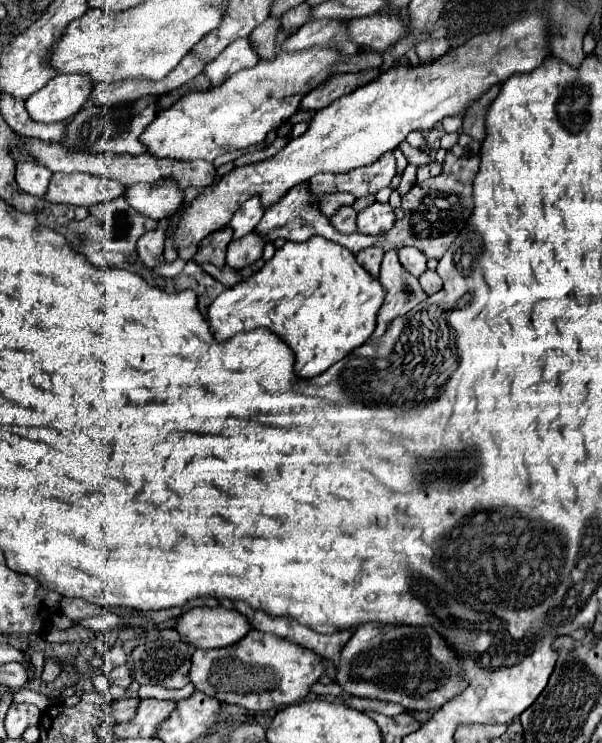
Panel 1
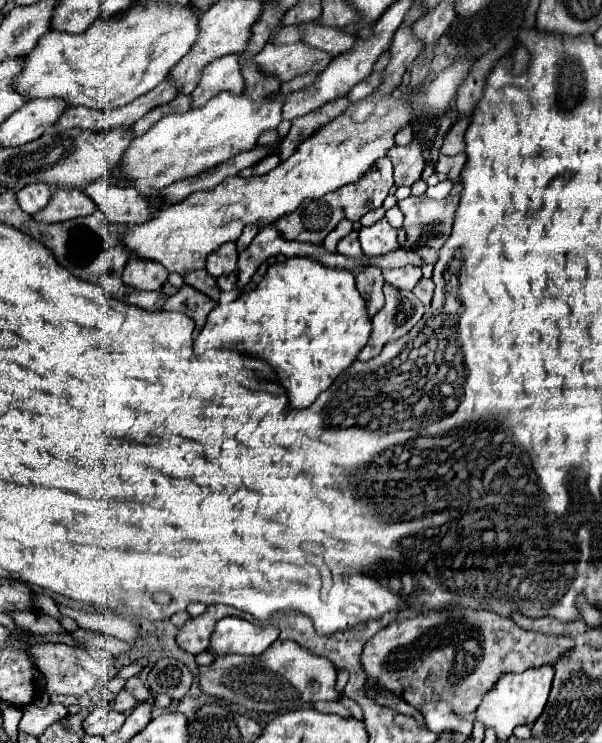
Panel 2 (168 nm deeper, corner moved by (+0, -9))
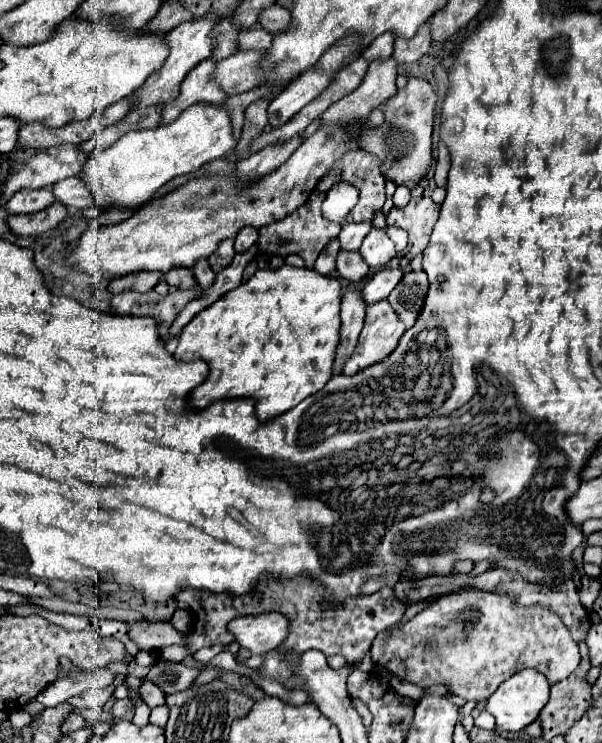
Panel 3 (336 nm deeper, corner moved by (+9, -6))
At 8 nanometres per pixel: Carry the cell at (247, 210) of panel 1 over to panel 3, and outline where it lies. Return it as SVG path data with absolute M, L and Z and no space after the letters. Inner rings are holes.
M243 228L239 236L235 238L235 250L237 252L247 252L255 242L259 240L259 234L255 228Z

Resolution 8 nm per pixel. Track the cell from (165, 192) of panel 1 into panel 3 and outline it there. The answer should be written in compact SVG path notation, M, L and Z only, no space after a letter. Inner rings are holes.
M79 178L59 180L59 184L53 184L53 194L55 194L55 200L59 204L73 208L73 210L95 206L89 190L85 188L83 180L79 180Z

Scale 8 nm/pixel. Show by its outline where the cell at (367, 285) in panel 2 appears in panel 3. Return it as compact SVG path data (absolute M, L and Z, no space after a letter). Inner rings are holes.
M349 290L343 296L341 302L341 330L339 330L339 346L335 352L335 362L333 362L333 374L343 372L343 364L347 362L347 356L355 350L359 332L363 328L365 320L365 302L361 300L359 290Z

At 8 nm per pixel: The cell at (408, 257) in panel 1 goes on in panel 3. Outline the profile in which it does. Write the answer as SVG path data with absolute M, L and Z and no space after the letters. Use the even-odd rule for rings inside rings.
M391 266L377 270L369 278L369 282L365 284L365 288L361 292L363 302L369 306L369 304L375 304L379 300L385 300L401 278L403 278L403 270L397 270L397 268L391 268Z

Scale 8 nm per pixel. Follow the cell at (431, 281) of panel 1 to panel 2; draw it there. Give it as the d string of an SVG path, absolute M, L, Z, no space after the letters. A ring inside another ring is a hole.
M420 279L418 285L416 285L412 291L416 293L416 297L418 297L424 305L430 305L432 295L434 295L434 283L432 283L432 279Z

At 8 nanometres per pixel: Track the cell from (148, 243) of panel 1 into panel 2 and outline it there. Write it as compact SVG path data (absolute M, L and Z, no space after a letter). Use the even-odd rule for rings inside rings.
M136 255L128 259L122 273L122 279L126 285L134 289L144 289L144 291L158 291L166 283L166 277L168 277L168 271L160 263L148 261Z

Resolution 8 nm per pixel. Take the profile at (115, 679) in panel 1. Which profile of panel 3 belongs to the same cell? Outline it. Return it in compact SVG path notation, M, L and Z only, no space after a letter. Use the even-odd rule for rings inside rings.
M145 680L143 686L141 686L141 698L143 698L143 702L149 708L155 708L155 706L163 706L165 704L165 692L159 690L157 684L151 684L149 680Z

